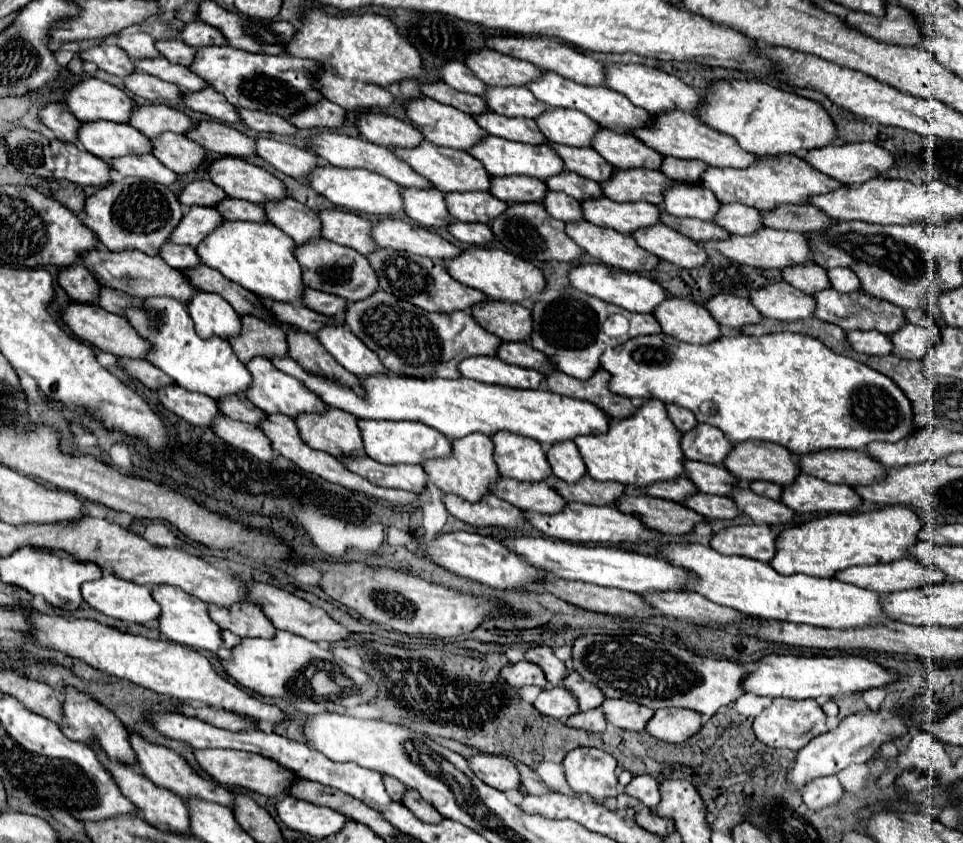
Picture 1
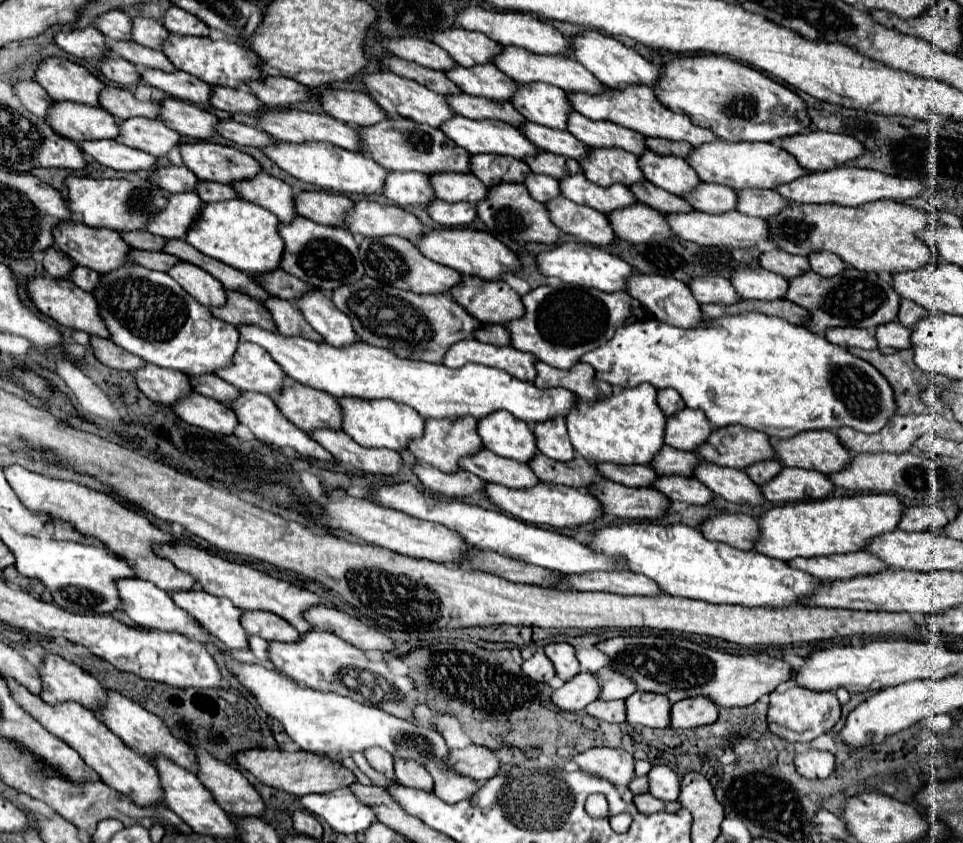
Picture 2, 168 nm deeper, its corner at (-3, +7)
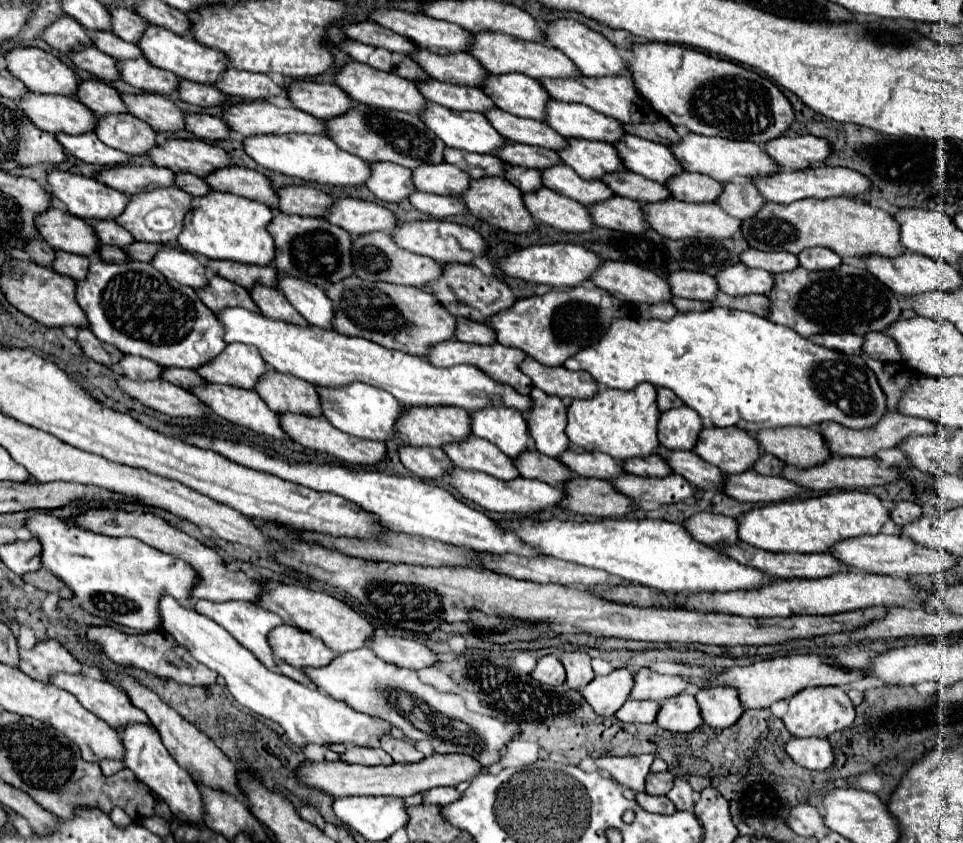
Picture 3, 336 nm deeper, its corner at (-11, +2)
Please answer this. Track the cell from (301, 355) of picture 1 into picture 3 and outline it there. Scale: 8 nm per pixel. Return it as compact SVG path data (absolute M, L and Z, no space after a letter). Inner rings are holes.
M255 284L249 290L249 294L255 300L261 314L265 314L269 318L293 322L293 324L307 324L307 322L303 322L303 316L299 316L299 312L295 312L295 308L291 308L291 304L287 304L287 300L283 300L283 294L277 288Z

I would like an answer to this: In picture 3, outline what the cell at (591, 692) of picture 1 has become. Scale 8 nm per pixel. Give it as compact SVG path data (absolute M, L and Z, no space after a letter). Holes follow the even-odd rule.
M641 668L635 674L635 688L631 690L629 698L663 702L663 700L673 698L679 692L685 692L689 688L691 688L691 684L681 676L663 676L649 668Z

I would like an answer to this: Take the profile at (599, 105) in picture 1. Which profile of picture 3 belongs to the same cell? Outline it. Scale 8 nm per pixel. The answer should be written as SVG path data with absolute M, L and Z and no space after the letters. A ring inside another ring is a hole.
M479 32L471 36L471 44L467 52L491 74L507 74L507 72L521 72L535 80L539 78L569 78L579 76L581 72L575 70L575 64L557 48L549 48L541 42L527 42L511 36L503 36L499 32Z

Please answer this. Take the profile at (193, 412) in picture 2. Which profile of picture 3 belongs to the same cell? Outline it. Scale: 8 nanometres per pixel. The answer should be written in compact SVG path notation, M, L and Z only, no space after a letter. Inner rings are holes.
M119 376L115 382L121 388L121 392L125 392L127 396L169 416L199 418L207 410L207 406L199 402L191 392L175 384L169 384L163 378L161 380L129 380L125 376Z

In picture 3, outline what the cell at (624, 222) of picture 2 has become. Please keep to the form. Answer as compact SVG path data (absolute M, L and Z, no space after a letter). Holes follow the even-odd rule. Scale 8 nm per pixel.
M611 196L609 200L593 204L589 208L589 214L593 224L619 232L645 232L649 228L643 220L639 202L623 196Z

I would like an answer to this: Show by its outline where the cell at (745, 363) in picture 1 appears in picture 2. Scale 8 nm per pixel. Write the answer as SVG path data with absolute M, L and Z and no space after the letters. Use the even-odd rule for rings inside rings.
M759 313L711 319L695 329L679 329L657 319L637 321L615 331L611 341L583 355L583 361L593 365L597 377L609 385L637 387L641 383L651 383L657 389L675 389L685 405L701 409L715 429L743 425L763 431L773 439L789 439L803 431L833 431L839 427L879 433L897 413L893 387L871 363L829 343L807 327Z

